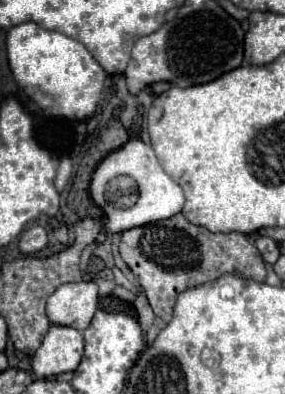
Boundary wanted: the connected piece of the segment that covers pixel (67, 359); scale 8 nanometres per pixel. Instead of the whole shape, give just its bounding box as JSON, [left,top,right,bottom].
[32,325,84,377]

